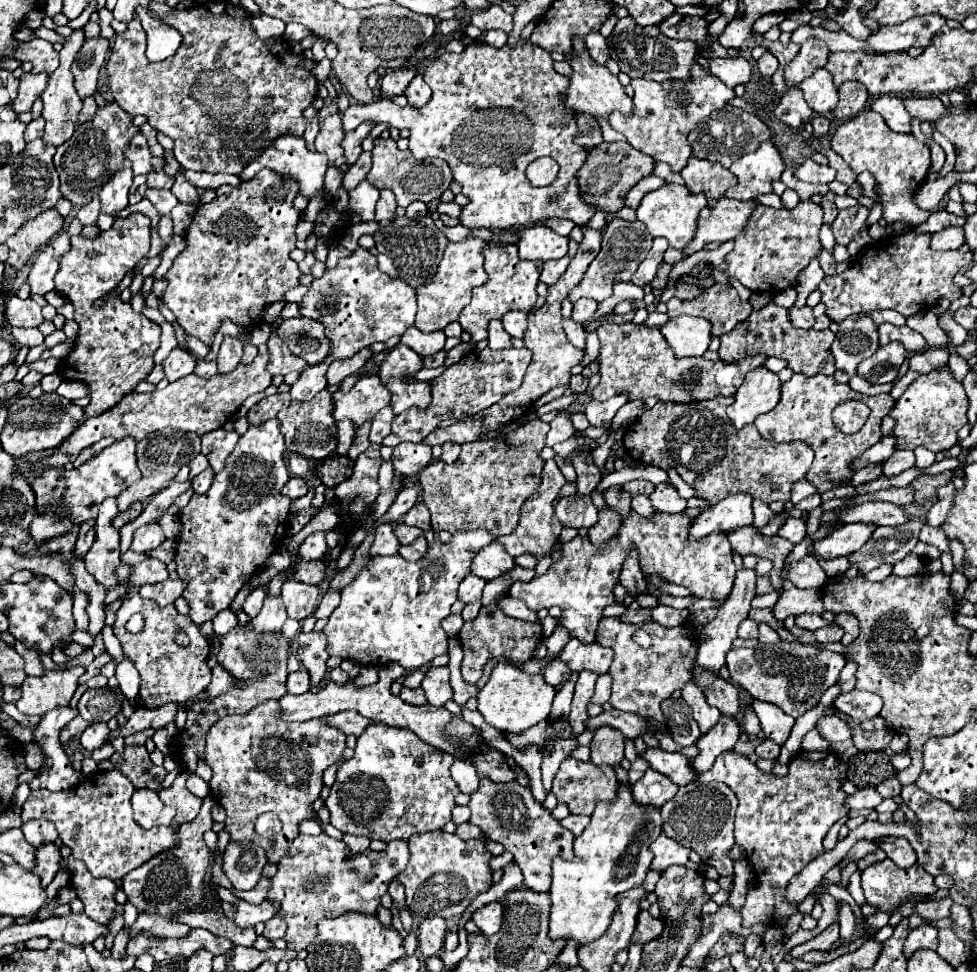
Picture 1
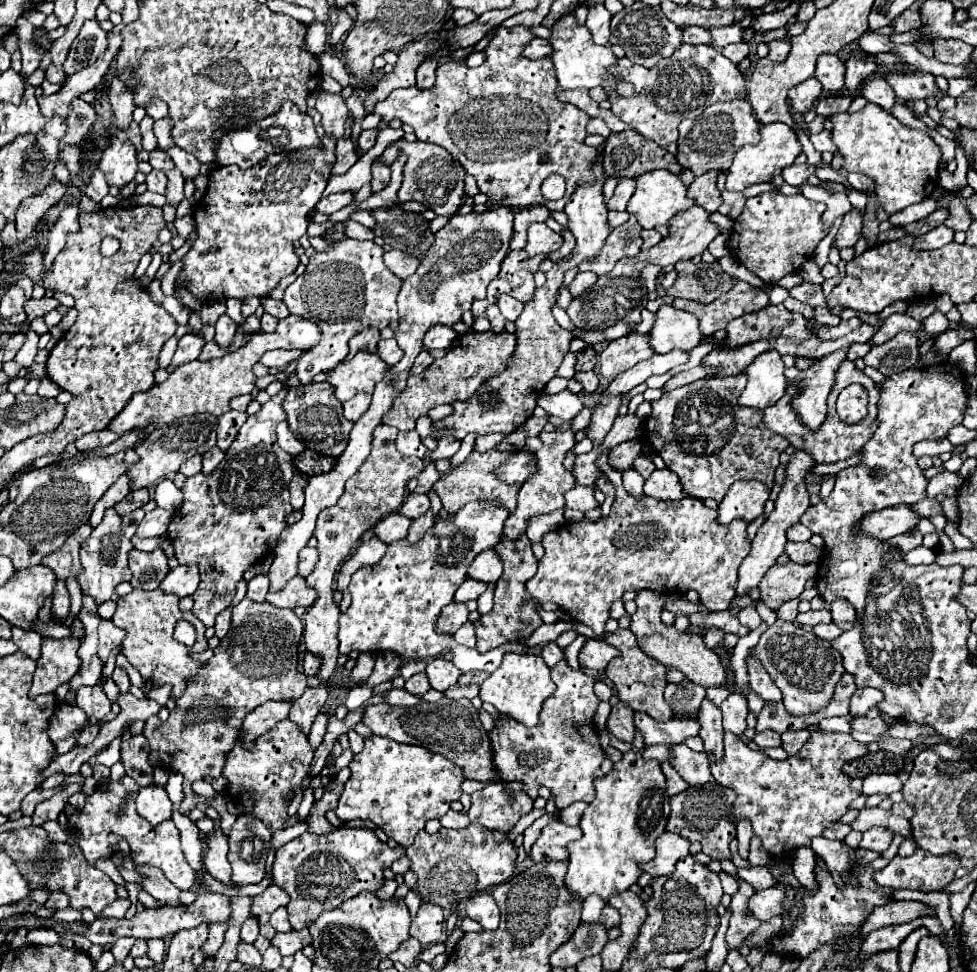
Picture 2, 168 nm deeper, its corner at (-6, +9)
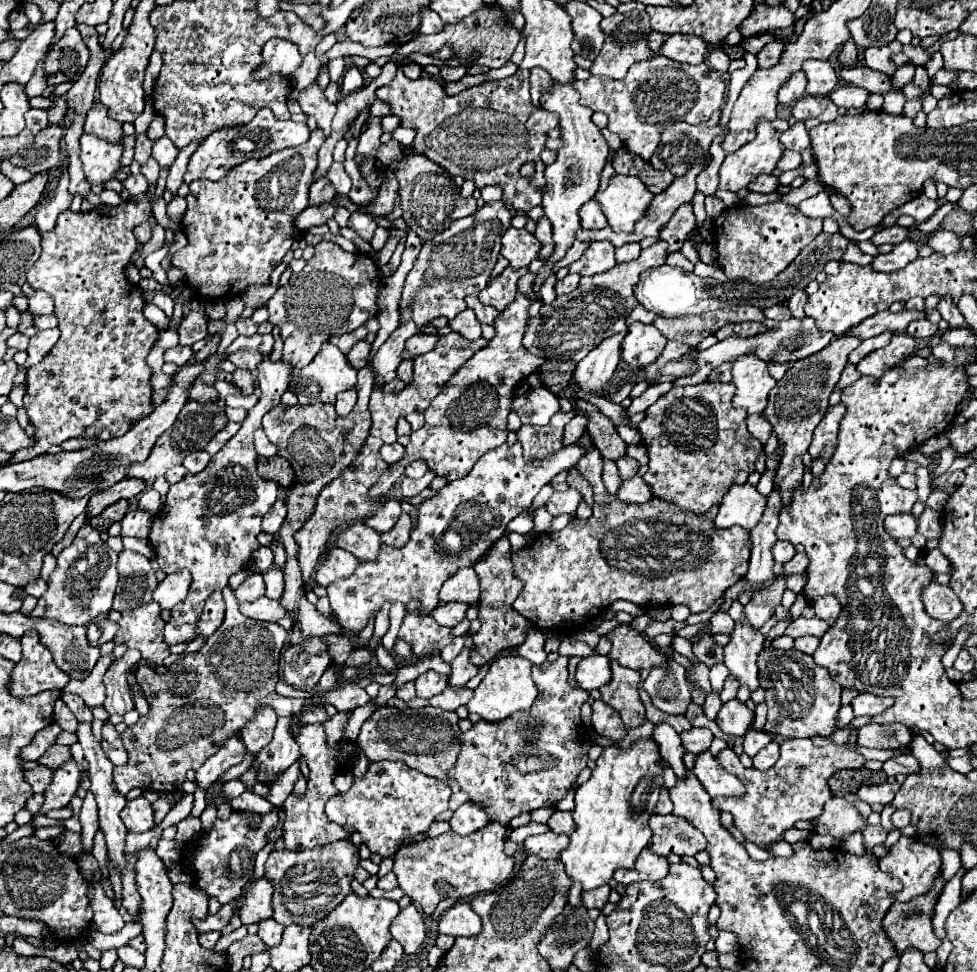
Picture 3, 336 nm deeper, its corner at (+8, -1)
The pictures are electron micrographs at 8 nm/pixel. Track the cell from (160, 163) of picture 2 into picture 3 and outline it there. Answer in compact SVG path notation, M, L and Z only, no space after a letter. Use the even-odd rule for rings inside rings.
M137 134L137 144L135 144L135 160L139 164L145 164L151 156L151 146L153 142L147 138L147 134Z

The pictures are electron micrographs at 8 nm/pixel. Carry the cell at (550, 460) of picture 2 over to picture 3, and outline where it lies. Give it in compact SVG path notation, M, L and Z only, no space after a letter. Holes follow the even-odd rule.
M559 410L547 426L533 428L533 425L522 425L521 428L517 430L517 438L519 438L519 442L523 444L525 458L535 460L535 458L543 458L543 456L549 456L549 454L561 450L565 424L567 424L575 414L577 414L575 410L571 410L571 412L561 412L561 410Z

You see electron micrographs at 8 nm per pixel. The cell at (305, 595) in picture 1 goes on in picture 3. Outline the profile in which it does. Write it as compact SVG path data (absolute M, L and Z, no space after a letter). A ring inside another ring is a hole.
M257 598L255 602L241 602L239 610L253 618L253 620L263 620L263 622L277 622L285 616L285 608L281 608L281 604L277 600L269 600L269 598Z

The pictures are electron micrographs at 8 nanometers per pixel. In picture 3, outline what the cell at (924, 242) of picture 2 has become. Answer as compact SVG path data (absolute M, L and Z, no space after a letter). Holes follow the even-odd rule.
M905 240L897 246L893 246L893 250L889 254L879 254L873 258L871 268L877 272L895 272L905 268L909 262L917 260L919 252L917 252L917 244L913 240Z

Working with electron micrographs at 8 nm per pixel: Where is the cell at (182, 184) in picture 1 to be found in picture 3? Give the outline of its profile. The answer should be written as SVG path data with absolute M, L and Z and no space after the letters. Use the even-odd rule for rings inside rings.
M161 136L159 140L155 140L155 144L153 144L153 158L159 162L159 166L169 168L173 164L173 160L177 158L177 154L179 154L177 146L167 136Z

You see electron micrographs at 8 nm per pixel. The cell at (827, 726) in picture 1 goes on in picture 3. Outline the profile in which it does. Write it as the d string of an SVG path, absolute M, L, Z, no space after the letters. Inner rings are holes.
M867 724L859 728L859 746L879 748L879 750L897 750L909 746L913 734L905 724Z

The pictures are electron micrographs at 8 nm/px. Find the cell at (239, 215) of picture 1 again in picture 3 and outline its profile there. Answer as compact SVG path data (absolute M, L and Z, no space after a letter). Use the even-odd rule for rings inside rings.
M315 128L307 144L271 152L267 158L245 160L217 182L195 180L189 184L189 194L185 198L187 210L181 220L181 228L187 236L187 246L177 250L171 260L173 266L185 272L185 282L189 286L199 290L199 282L205 282L205 298L223 298L237 294L251 284L269 284L271 272L293 244L293 220L309 204L309 186L317 168L317 152L323 140L325 136L321 128Z

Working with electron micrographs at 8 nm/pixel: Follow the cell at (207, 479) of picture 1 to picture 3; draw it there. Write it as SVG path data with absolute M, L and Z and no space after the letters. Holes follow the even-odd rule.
M201 450L201 452L193 452L193 454L189 454L189 456L183 460L183 466L185 466L191 474L199 474L201 470L207 468L209 460L211 460L211 456L209 456L205 450Z

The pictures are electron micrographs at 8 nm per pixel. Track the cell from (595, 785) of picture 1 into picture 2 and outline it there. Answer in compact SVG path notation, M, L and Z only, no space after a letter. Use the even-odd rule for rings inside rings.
M559 662L551 670L551 680L557 690L543 704L537 726L527 728L505 716L495 722L495 730L489 734L493 762L503 780L523 782L533 800L537 798L537 788L547 786L557 796L557 808L565 808L573 802L589 804L595 798L595 778L605 776L601 770L605 754L593 730L593 714L601 702L593 692L595 678L587 676L583 670L571 670L567 662Z

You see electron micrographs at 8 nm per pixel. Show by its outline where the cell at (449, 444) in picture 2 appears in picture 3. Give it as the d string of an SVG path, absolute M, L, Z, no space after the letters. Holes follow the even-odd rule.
M423 460L411 462L411 464L405 468L405 476L409 476L409 478L421 478L425 472L427 472L427 466L425 466Z

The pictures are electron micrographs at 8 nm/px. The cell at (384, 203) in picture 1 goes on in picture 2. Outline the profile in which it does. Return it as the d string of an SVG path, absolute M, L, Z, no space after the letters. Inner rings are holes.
M373 162L373 182L371 182L371 188L373 192L381 192L391 180L391 170L385 166L385 164L379 164L379 162Z

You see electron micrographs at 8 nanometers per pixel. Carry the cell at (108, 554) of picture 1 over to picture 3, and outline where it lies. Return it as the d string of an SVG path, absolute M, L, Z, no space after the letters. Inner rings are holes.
M83 526L75 540L57 556L57 566L49 574L47 592L39 598L37 606L27 614L31 618L49 618L63 624L87 626L99 614L111 610L117 588L117 552L113 552L93 526Z

